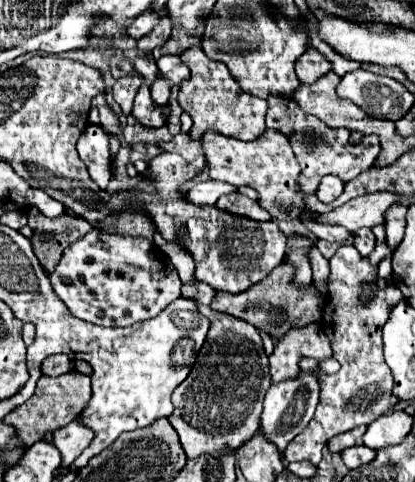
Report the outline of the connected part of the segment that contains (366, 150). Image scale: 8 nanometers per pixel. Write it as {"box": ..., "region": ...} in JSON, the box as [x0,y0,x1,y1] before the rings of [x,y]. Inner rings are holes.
{"box":[269,97,379,195],"region":[[[269,97],[271,103],[271,129],[281,131],[289,137],[291,147],[295,151],[295,157],[301,165],[299,175],[299,187],[305,195],[311,195],[317,191],[321,179],[325,175],[337,175],[343,181],[349,181],[351,177],[357,177],[361,171],[369,169],[379,153],[379,139],[375,135],[363,135],[359,141],[353,141],[351,131],[347,129],[329,129],[315,117],[309,117],[303,113],[303,109],[287,97]]]}

